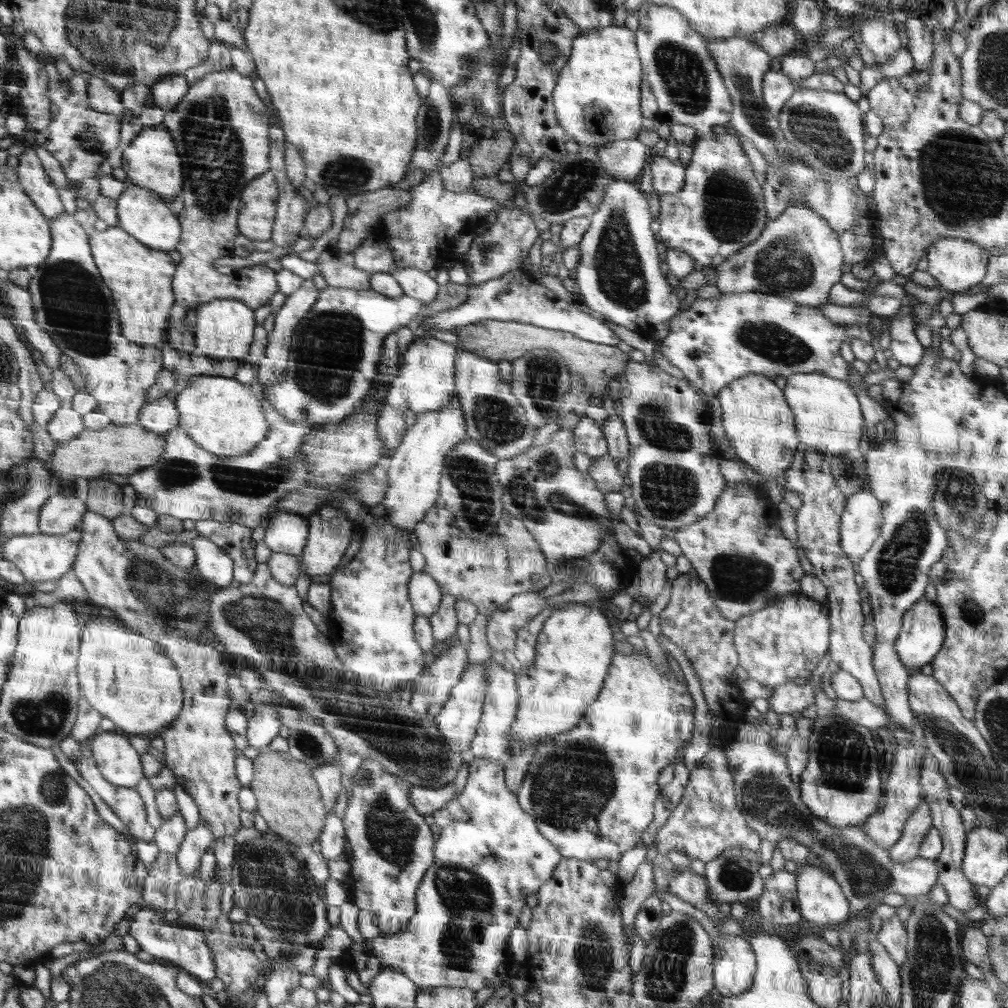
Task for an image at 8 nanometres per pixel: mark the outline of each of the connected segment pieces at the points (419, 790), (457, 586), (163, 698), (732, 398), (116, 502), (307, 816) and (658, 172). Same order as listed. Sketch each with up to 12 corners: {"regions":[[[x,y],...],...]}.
{"regions":[[[454,783],[410,787],[418,812],[432,815],[453,800]],[[446,508],[413,530],[424,574],[487,617],[552,581],[506,510],[492,540]],[[110,617],[82,630],[83,697],[128,733],[168,728],[181,678]],[[750,373],[716,394],[736,459],[766,480],[799,445],[773,379]],[[90,479],[85,505],[110,520],[124,512],[122,488]],[[267,748],[249,787],[270,830],[298,847],[327,818],[312,770]],[[652,152],[653,189],[675,195],[684,184],[678,160]]]}

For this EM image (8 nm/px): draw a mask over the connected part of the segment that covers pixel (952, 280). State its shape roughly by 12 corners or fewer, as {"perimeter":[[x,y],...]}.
{"perimeter":[[961,238],[930,245],[927,271],[942,289],[981,284],[991,254]]}

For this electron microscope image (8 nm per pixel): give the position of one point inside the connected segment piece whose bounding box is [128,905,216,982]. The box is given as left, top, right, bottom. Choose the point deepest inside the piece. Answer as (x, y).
(183, 945)

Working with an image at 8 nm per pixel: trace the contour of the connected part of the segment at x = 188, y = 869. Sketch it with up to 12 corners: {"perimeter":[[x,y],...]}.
{"perimeter":[[204,818],[191,824],[175,855],[186,877],[197,874],[215,836]]}

